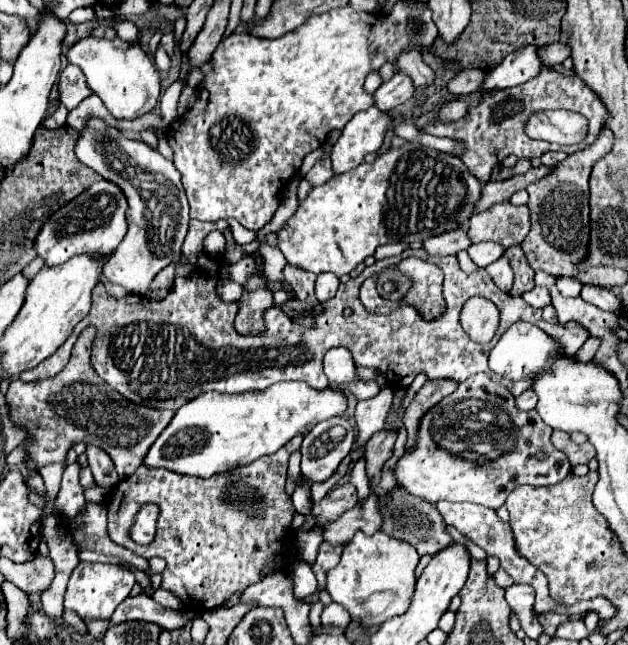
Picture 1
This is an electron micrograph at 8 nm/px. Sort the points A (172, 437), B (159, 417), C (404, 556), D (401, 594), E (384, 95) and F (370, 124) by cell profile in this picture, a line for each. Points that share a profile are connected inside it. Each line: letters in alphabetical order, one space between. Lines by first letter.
A
B
C D
E
F

